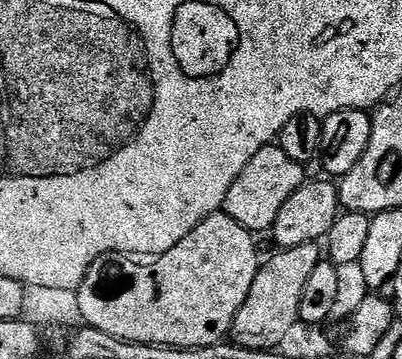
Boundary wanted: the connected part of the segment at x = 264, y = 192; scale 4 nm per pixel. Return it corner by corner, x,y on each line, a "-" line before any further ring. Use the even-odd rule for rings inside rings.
271,144
256,152
256,156
248,160
248,168
236,176
236,184
228,188
224,213
248,231
269,231
276,224
276,216
280,216
280,208
284,208
288,196
299,190
305,181
303,163
292,160
292,156
288,156
288,152
281,150
277,144

